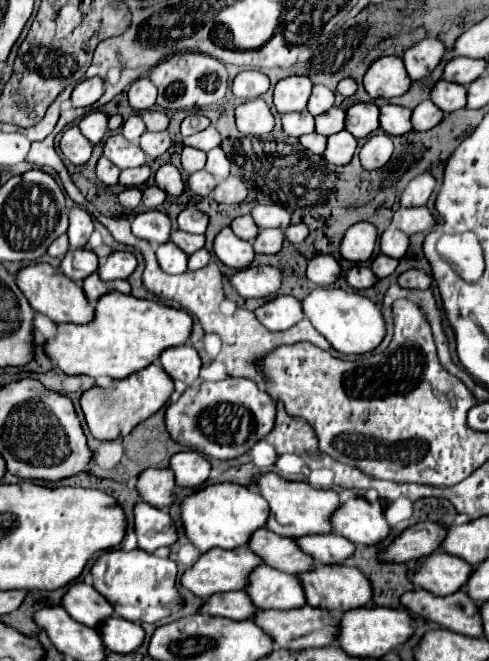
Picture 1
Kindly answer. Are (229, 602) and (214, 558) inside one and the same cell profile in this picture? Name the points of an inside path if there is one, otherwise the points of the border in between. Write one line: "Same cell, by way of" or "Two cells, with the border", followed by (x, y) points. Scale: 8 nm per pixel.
Two cells, with the border (205, 600), (207, 600), (209, 597), (216, 595), (217, 593), (240, 592), (240, 590), (245, 590)

